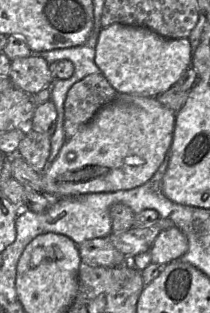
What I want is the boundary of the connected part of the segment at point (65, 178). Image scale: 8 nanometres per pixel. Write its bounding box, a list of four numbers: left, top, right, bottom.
[41,93,176,199]

